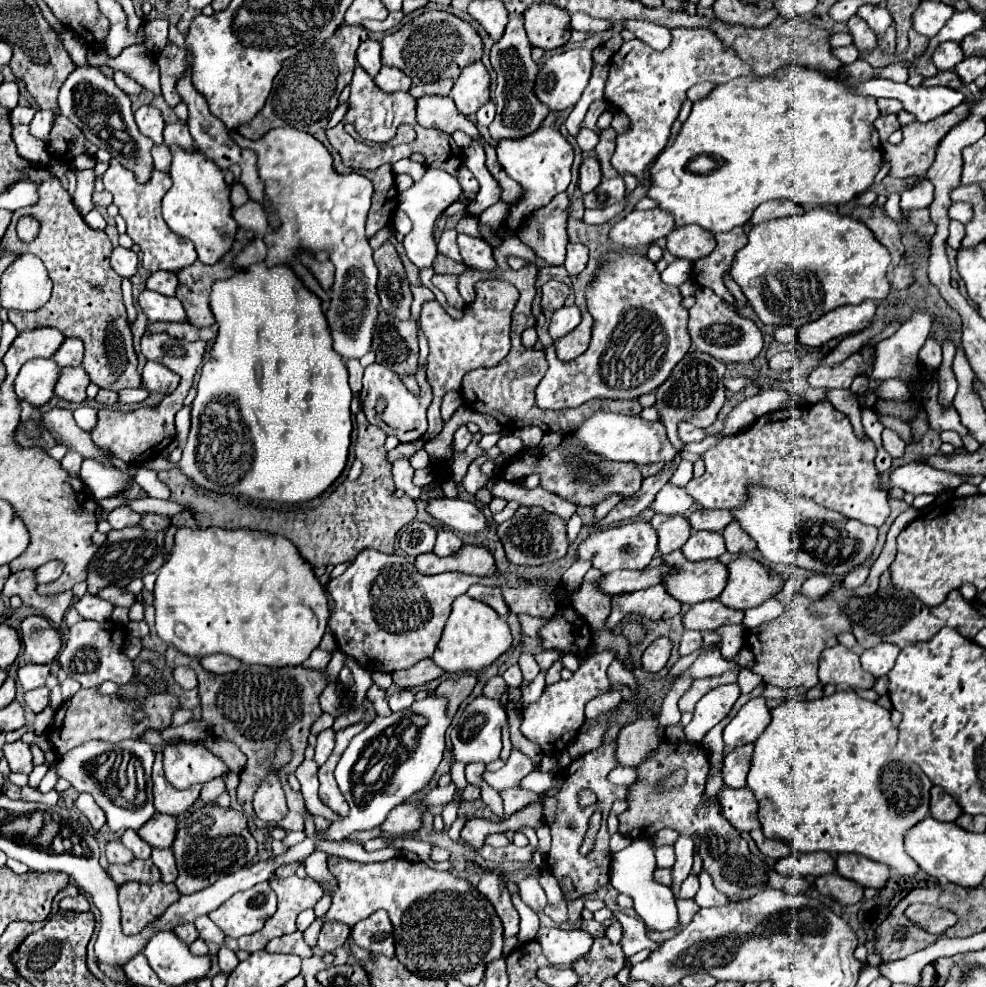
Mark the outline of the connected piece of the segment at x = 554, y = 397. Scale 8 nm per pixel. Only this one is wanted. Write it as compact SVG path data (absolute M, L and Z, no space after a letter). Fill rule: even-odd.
M608 254L608 262L602 264L596 280L590 284L586 292L588 312L594 318L592 340L584 354L574 358L572 362L558 360L554 346L545 350L548 358L548 372L540 380L536 388L536 404L544 410L562 410L576 408L592 398L614 398L614 400L632 400L642 394L652 392L664 382L672 368L682 360L682 356L690 348L690 334L686 330L688 312L680 306L682 296L676 286L668 286L660 280L660 272L656 266L638 254Z

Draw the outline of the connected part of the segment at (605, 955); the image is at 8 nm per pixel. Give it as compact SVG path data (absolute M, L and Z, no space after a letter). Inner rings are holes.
M604 938L604 940L596 940L588 960L626 960L626 956L620 950L620 946L614 946L610 944L608 938Z

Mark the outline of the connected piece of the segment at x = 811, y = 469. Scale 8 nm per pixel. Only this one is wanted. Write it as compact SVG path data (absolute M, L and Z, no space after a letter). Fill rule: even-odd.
M818 400L816 404L808 404L808 408L804 410L790 408L766 414L758 418L748 430L736 436L724 436L714 448L702 454L706 462L704 476L690 480L684 490L702 508L728 508L728 510L746 502L750 486L772 488L776 492L794 490L828 510L844 514L846 518L854 518L864 524L880 528L890 514L890 506L886 500L886 490L880 488L880 478L874 466L874 454L876 450L872 440L858 440L846 414L838 412L828 400Z

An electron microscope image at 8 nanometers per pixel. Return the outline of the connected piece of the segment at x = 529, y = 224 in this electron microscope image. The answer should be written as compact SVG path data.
M560 192L550 204L538 208L520 228L520 240L528 244L536 256L544 258L550 266L562 266L566 256L566 218L568 218L568 196Z

